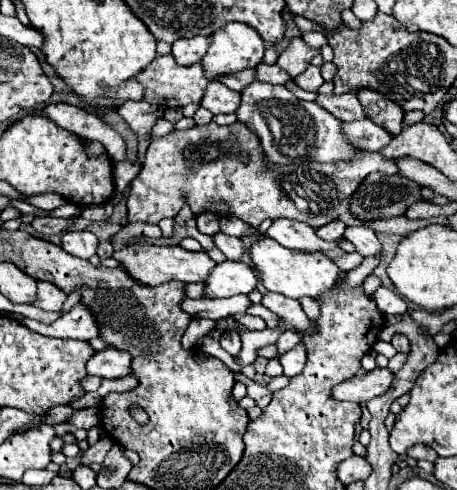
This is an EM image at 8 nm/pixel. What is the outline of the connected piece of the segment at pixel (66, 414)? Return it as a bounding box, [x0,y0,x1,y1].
[45,405,76,425]

